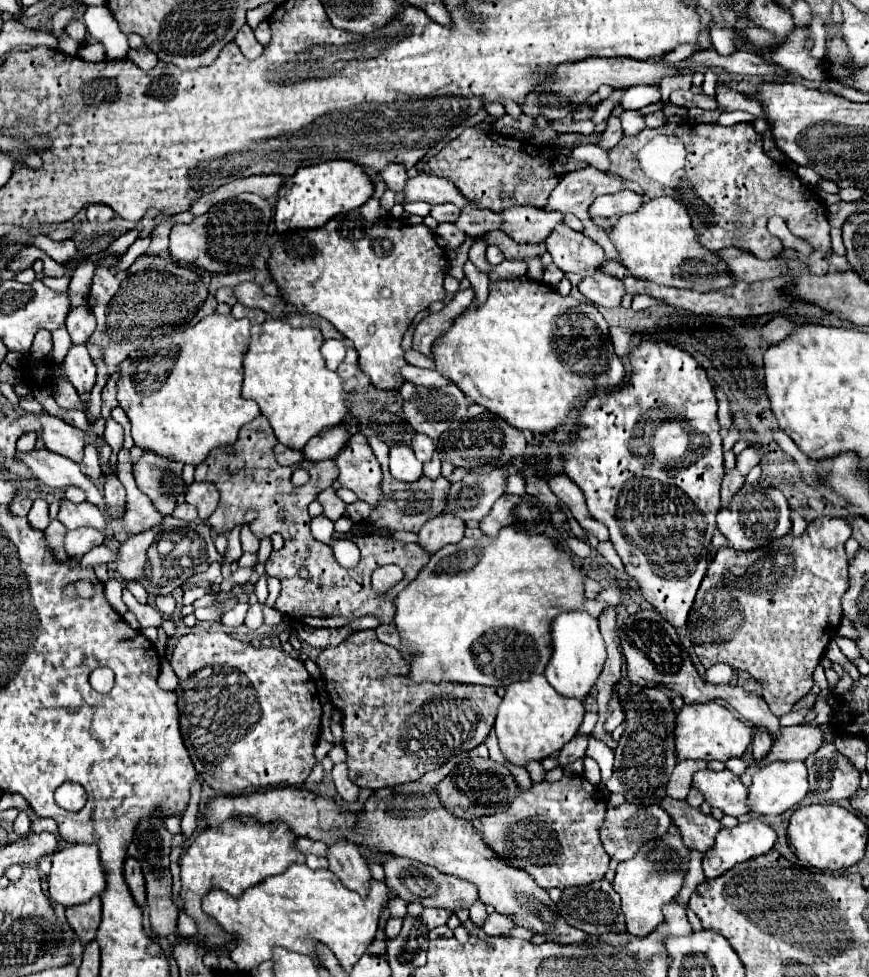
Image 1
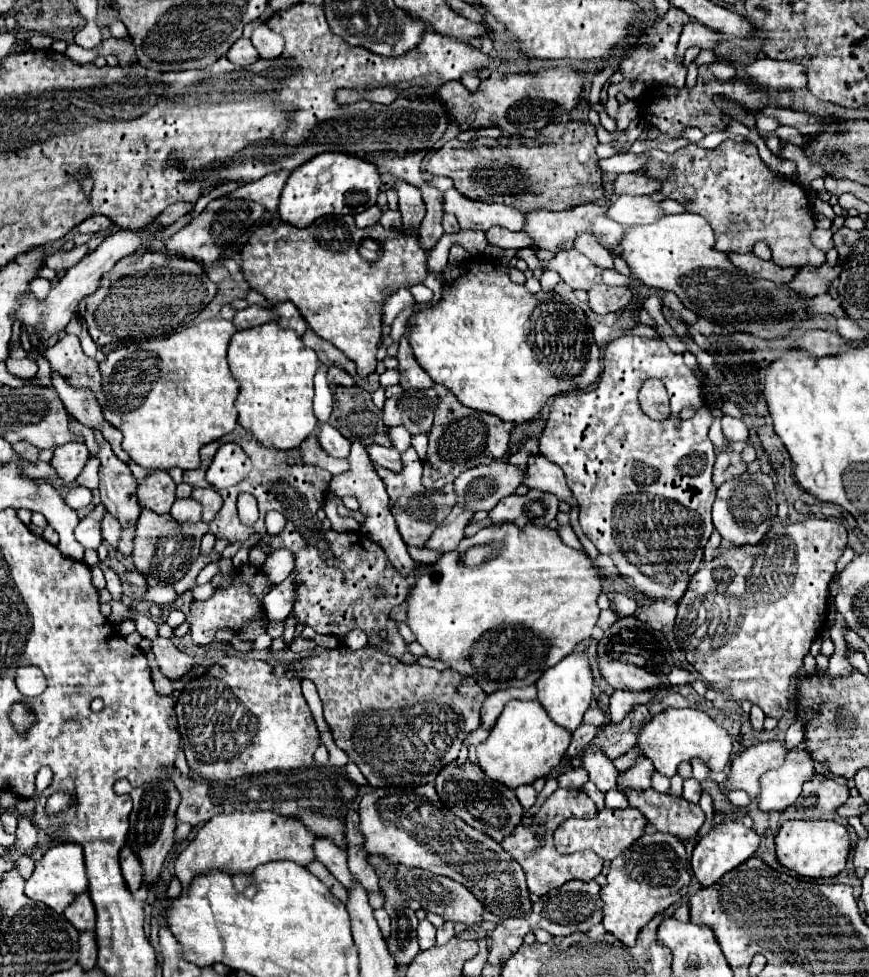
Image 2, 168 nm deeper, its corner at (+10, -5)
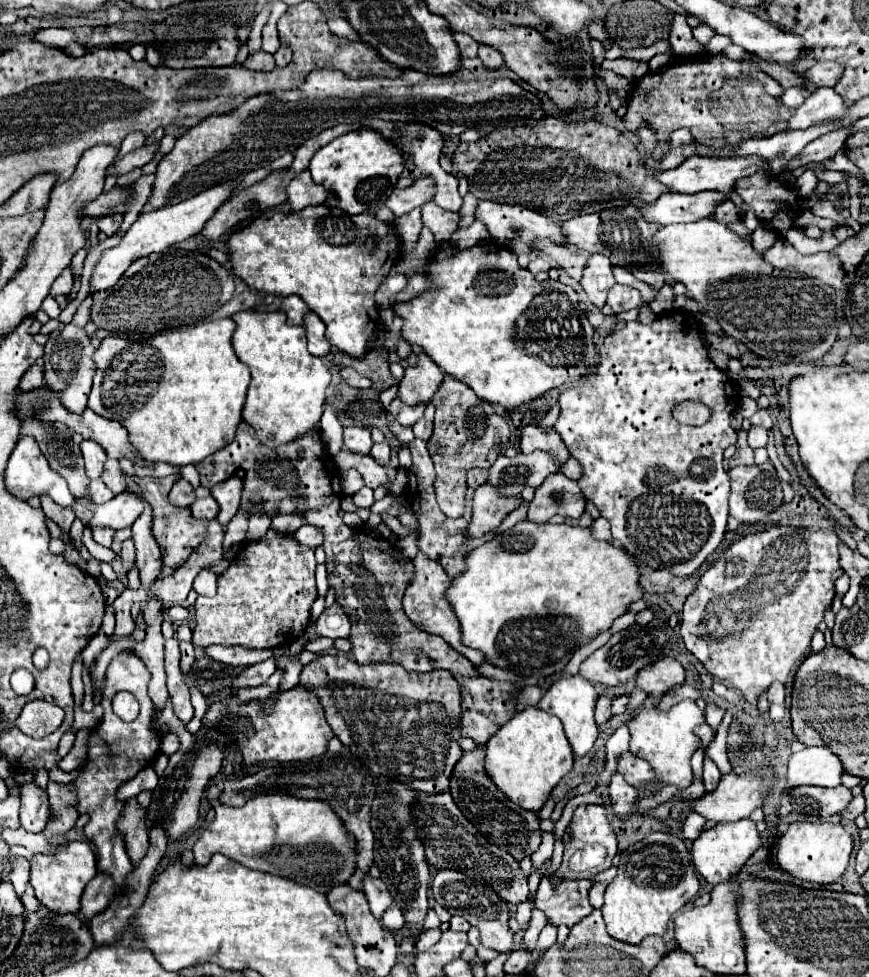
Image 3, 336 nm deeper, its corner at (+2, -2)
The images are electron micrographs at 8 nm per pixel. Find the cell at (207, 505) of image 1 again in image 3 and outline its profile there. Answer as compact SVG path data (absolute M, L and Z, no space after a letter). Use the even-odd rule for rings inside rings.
M239 470L237 474L233 474L231 478L227 478L225 482L217 484L211 488L211 496L217 498L219 502L219 516L217 520L221 524L227 524L239 510L241 506L241 488L243 488L243 472Z

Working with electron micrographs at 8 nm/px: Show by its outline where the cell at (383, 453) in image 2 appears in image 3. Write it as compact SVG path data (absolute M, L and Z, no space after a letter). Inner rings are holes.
M387 442L373 444L373 448L371 448L371 456L373 456L379 464L389 462L389 446L387 446Z

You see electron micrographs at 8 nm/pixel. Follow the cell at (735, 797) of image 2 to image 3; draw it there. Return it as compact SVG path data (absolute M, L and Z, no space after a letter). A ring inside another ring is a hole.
M692 812L684 821L683 824L683 837L684 839L694 841L703 832L703 827L706 819L700 814Z

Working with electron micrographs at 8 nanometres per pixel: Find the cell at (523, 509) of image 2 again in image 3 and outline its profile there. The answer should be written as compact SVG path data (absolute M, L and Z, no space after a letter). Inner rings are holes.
M563 474L547 476L545 482L537 488L535 498L529 506L529 522L547 522L555 514L579 520L585 512L585 496L575 480L569 480Z

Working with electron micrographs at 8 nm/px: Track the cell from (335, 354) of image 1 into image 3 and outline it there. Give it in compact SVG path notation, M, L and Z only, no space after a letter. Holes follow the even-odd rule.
M331 404L325 406L325 412L323 412L321 422L319 422L319 428L321 428L323 444L327 446L329 454L335 456L343 448L343 426L339 424L339 420L337 420Z

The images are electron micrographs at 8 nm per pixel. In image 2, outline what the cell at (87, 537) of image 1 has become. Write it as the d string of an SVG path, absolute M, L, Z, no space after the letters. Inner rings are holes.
M99 503L95 511L89 517L81 519L81 523L75 529L75 539L83 545L83 549L97 549L101 545L101 529L99 529L101 511L105 511L105 507Z

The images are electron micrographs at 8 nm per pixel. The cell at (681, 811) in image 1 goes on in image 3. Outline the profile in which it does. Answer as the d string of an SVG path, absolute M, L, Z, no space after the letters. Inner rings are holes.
M623 752L617 758L617 772L621 772L623 778L637 790L647 790L647 782L653 780L653 768L631 752Z

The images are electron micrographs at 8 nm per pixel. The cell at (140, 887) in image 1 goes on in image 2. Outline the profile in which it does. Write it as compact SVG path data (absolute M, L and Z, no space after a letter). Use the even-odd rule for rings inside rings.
M129 847L121 849L121 873L129 891L135 893L143 883L143 875L141 875L141 863L137 863L137 857L133 855L133 851L129 851Z

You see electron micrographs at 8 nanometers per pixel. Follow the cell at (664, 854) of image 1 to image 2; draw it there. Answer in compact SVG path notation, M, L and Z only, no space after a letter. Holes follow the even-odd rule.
M659 831L653 835L643 835L637 839L637 843L611 861L607 885L601 887L601 899L605 903L605 929L627 947L633 947L637 933L653 919L653 915L679 903L687 895L689 881L691 877L687 869L687 855L681 839L673 839L673 835Z

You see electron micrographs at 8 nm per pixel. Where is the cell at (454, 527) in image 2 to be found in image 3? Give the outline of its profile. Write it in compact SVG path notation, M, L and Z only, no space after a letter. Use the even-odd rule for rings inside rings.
M489 484L479 486L473 498L473 518L467 528L469 538L479 538L495 530L501 524L501 520L521 504L521 496L505 496L495 486Z

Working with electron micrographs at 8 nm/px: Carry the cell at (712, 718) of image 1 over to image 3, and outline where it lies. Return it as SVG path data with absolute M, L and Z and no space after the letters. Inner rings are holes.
M683 700L679 704L675 704L671 710L663 712L657 708L643 708L639 710L631 720L629 720L629 732L631 732L631 740L629 740L629 752L647 760L655 772L655 782L657 786L677 786L677 788L687 788L693 781L693 773L690 766L690 758L693 752L699 748L697 744L701 742L695 734L693 728L699 726L701 722L705 722L705 712L697 708L697 704L693 700Z

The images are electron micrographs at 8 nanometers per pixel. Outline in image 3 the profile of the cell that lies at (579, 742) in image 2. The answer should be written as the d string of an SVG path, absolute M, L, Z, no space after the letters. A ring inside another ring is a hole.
M601 694L601 696L597 698L597 706L595 706L597 726L605 724L609 718L611 718L611 698L607 698L605 694Z

